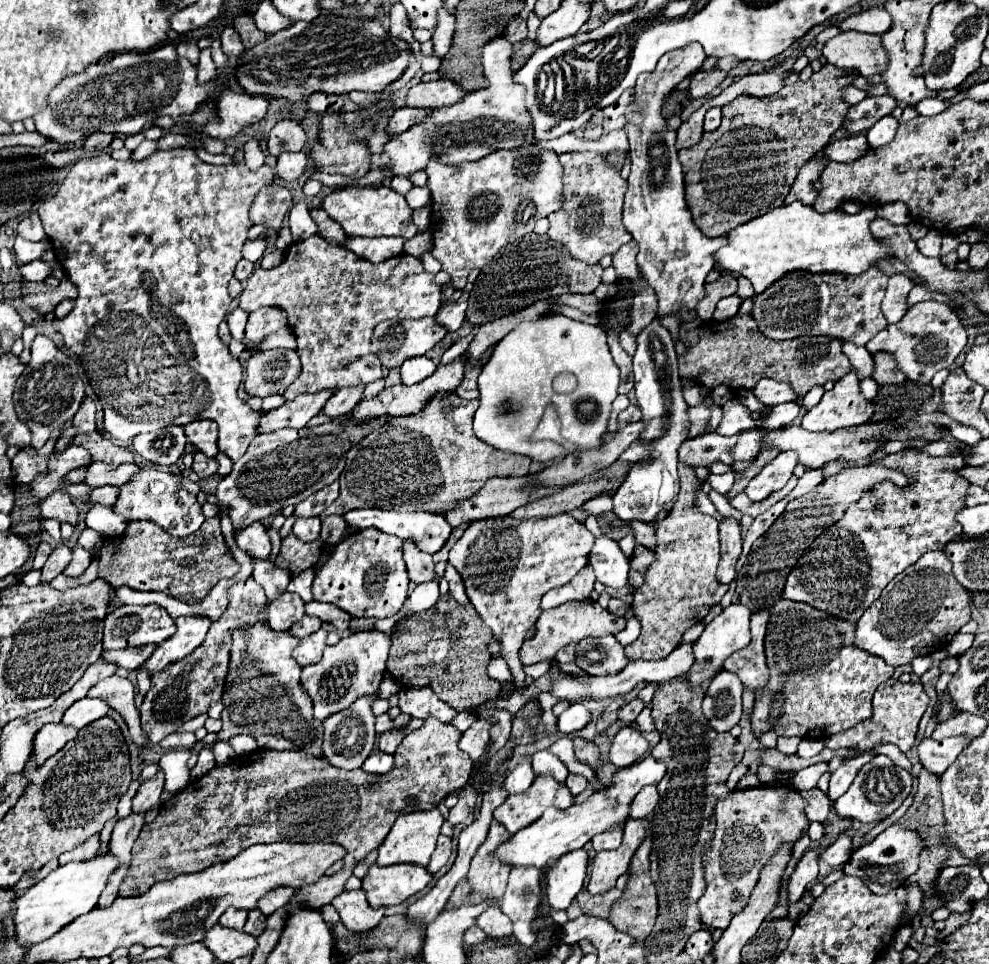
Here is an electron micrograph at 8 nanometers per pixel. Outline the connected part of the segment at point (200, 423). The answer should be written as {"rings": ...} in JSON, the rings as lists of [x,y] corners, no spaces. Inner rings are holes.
{"rings":[[[195,420],[185,426],[185,434],[189,442],[201,450],[205,456],[215,458],[217,456],[217,424],[211,420]]]}

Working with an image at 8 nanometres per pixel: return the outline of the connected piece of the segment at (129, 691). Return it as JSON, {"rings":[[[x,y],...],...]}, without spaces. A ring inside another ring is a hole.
{"rings":[[[109,676],[101,682],[97,682],[89,694],[91,698],[105,698],[105,702],[117,710],[123,720],[129,726],[131,738],[137,746],[145,746],[149,744],[149,740],[145,740],[145,732],[139,724],[139,710],[135,708],[135,686],[127,680],[127,678],[119,678],[119,676]]]}

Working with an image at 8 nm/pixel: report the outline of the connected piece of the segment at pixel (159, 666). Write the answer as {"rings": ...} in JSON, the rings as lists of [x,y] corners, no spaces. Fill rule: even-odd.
{"rings":[[[189,616],[189,618],[177,618],[175,626],[177,632],[169,640],[161,642],[153,652],[153,656],[145,662],[145,670],[149,672],[149,676],[189,656],[205,640],[211,622],[201,616]]]}

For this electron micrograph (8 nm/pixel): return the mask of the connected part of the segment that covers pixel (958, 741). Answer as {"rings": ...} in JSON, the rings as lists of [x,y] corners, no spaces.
{"rings":[[[965,736],[945,738],[941,742],[923,738],[919,742],[919,760],[929,774],[941,776],[955,762],[955,758],[963,752],[963,748],[967,744],[969,744],[969,740],[965,740]]]}

